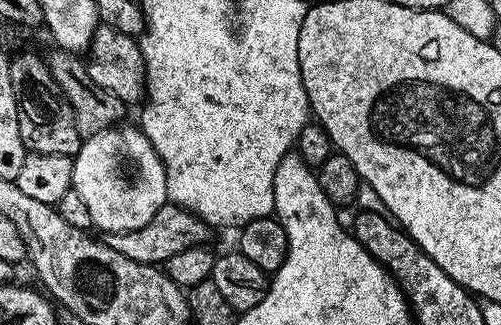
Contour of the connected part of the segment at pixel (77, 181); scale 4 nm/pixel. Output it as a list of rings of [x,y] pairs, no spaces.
[[[116,124],[108,130],[84,137],[78,152],[73,155],[72,187],[81,196],[85,208],[89,208],[92,227],[107,234],[124,234],[145,228],[162,206],[168,205],[167,177],[161,156],[153,148],[151,141],[143,135],[138,125]]]

